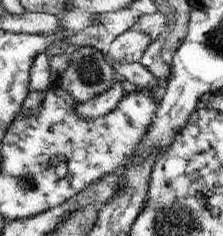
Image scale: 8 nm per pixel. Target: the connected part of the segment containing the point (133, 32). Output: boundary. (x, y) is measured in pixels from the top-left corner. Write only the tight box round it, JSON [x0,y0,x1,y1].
[106,28,153,67]

